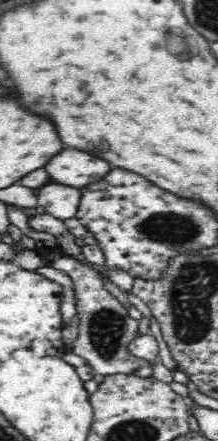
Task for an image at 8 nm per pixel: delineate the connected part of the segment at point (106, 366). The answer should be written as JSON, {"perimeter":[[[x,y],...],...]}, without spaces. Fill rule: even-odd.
{"perimeter":[[[60,245],[39,248],[38,252],[44,259],[44,266],[50,266],[72,279],[76,310],[80,315],[78,336],[71,349],[80,356],[93,373],[102,376],[126,374],[140,378],[152,378],[152,362],[144,357],[136,356],[130,351],[131,342],[138,336],[138,321],[131,318],[128,310],[104,287],[106,267],[92,265],[88,262],[78,262],[71,256],[64,254]]]}

